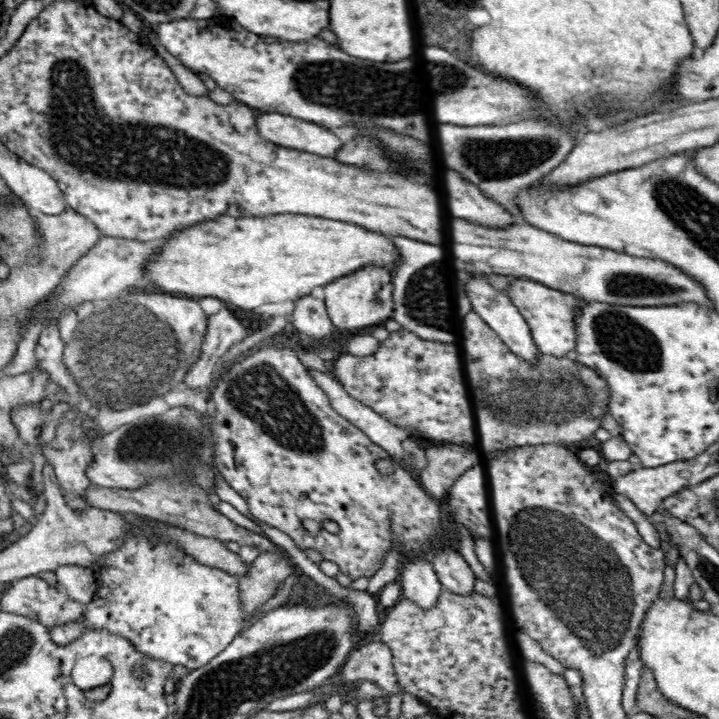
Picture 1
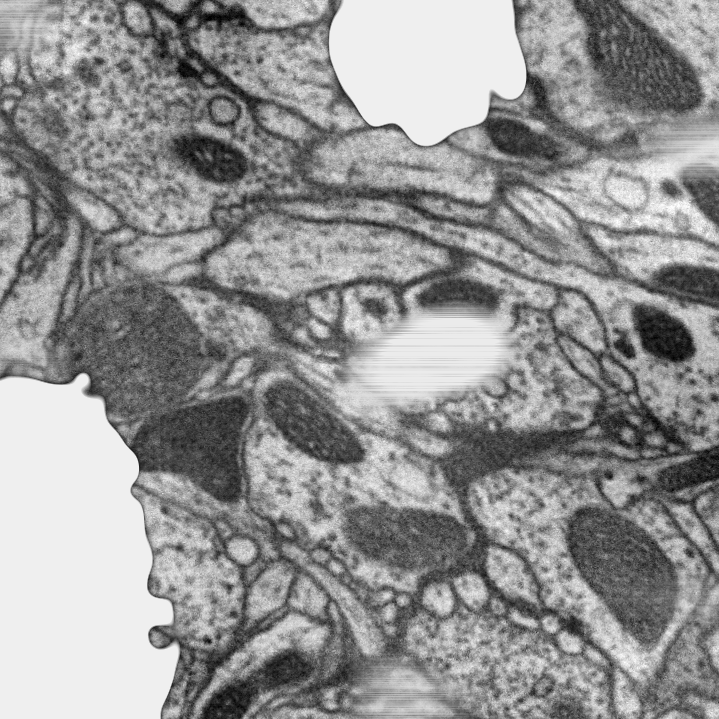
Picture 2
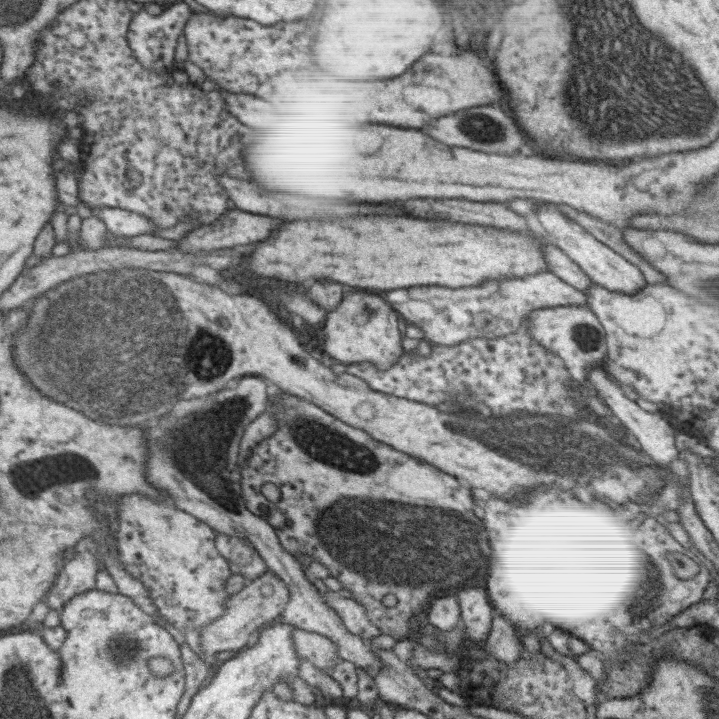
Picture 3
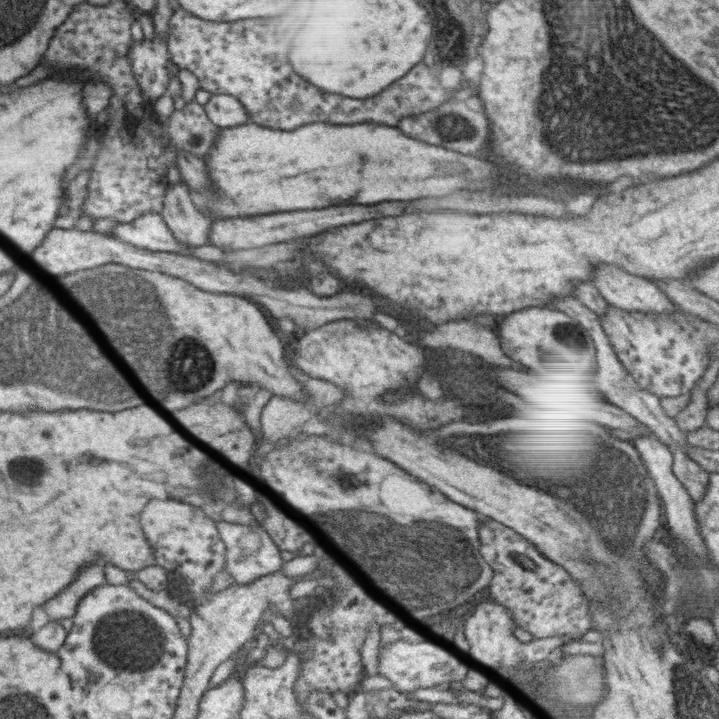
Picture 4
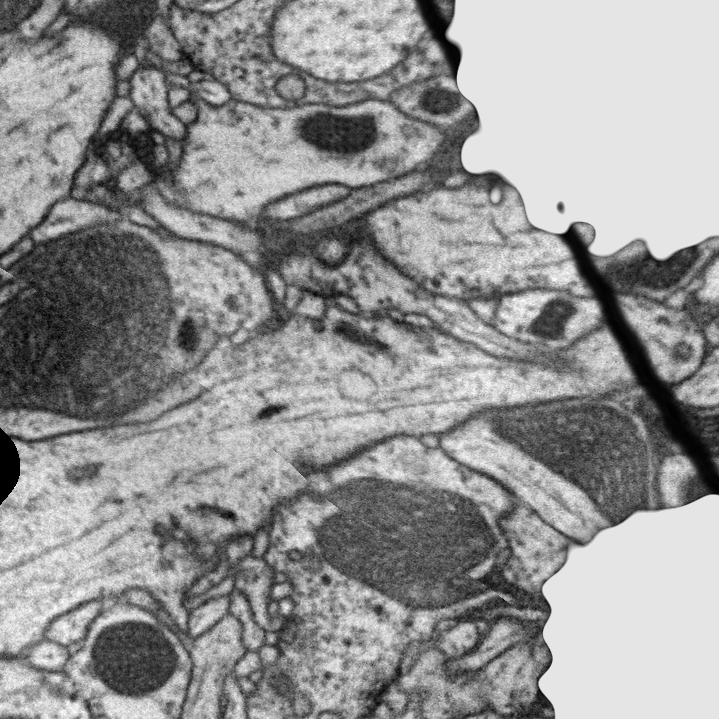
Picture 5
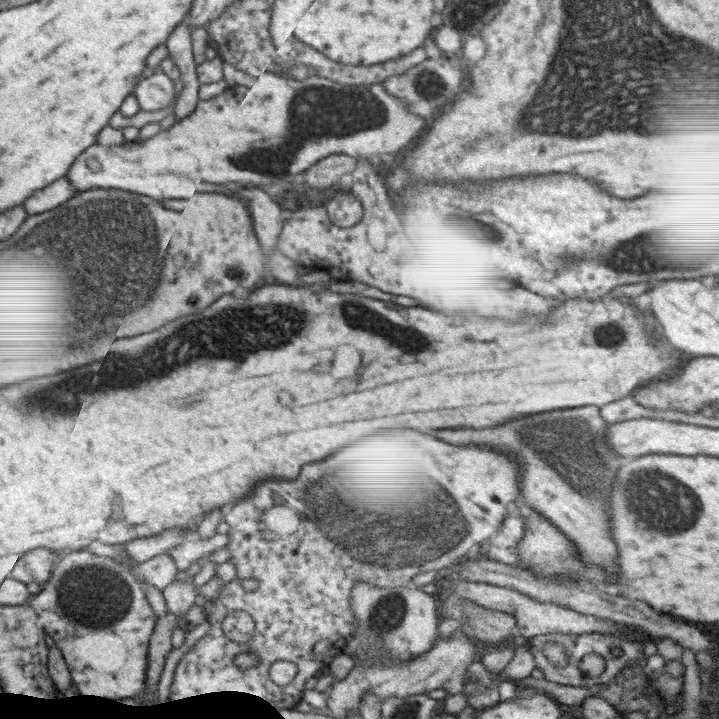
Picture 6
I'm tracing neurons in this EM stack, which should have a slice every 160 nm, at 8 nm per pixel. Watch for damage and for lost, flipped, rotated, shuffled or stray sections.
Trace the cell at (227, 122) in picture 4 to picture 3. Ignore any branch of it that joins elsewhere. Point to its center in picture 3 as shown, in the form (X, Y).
(258, 115)

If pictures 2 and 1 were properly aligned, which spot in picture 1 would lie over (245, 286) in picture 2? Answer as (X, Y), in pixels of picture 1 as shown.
(223, 290)

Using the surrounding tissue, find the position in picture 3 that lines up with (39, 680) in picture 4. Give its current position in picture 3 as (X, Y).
(34, 686)

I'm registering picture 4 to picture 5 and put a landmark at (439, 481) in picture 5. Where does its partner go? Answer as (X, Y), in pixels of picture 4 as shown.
(425, 512)

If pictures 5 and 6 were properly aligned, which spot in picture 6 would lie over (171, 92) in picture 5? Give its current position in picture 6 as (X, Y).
(183, 73)

